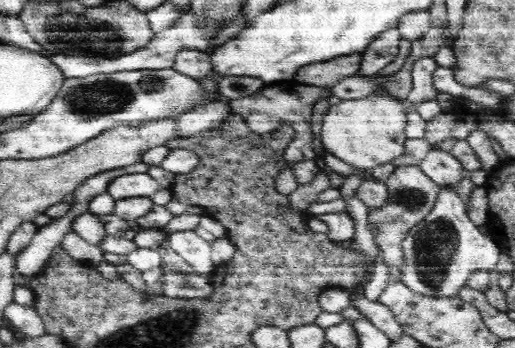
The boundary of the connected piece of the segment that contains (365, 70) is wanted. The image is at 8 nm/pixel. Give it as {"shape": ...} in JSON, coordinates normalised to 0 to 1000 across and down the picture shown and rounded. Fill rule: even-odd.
{"shape":[[[755,80],[738,95],[713,132],[713,141],[703,147],[695,216],[720,221],[767,175],[771,152],[775,152],[775,118],[779,118],[779,95],[771,80]]]}

